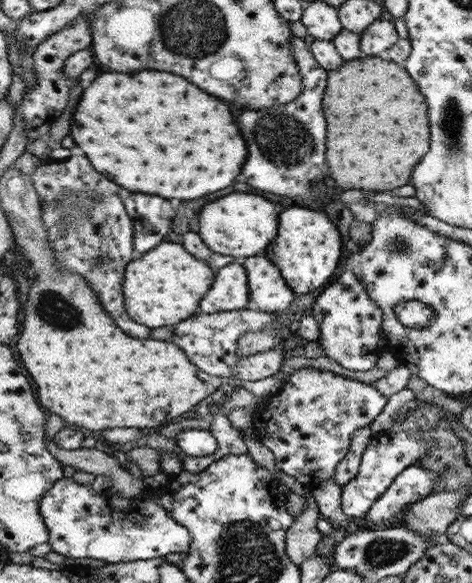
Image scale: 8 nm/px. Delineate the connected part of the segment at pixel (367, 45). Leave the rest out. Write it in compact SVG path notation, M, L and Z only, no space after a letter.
M384 16L369 24L360 33L360 47L365 56L382 56L399 39L397 27L393 20Z

